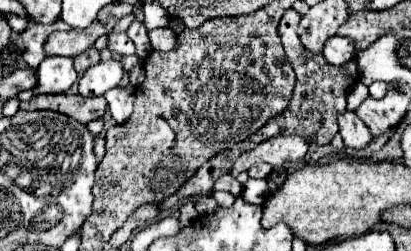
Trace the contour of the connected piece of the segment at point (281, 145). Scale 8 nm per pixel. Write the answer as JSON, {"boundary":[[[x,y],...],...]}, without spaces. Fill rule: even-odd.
{"boundary":[[[278,137],[278,139],[268,139],[266,143],[260,143],[256,149],[242,153],[232,169],[230,175],[238,175],[242,171],[248,171],[256,163],[270,163],[272,167],[282,167],[290,161],[300,161],[308,151],[308,143],[298,137]]]}

